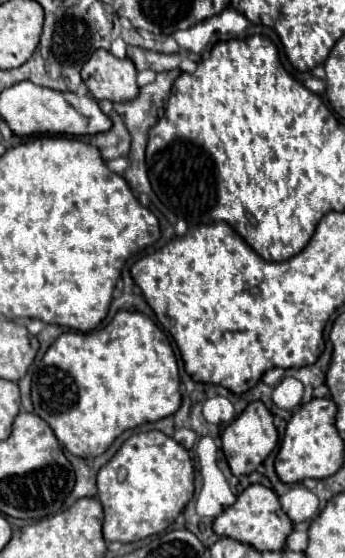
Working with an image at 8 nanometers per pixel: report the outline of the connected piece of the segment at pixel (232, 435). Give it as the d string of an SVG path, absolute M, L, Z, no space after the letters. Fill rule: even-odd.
M253 401L247 405L247 409L223 431L221 435L223 441L223 453L227 457L227 463L233 471L233 475L249 475L253 473L265 459L267 455L275 449L279 435L273 423L273 415L271 411L261 403L261 401Z

